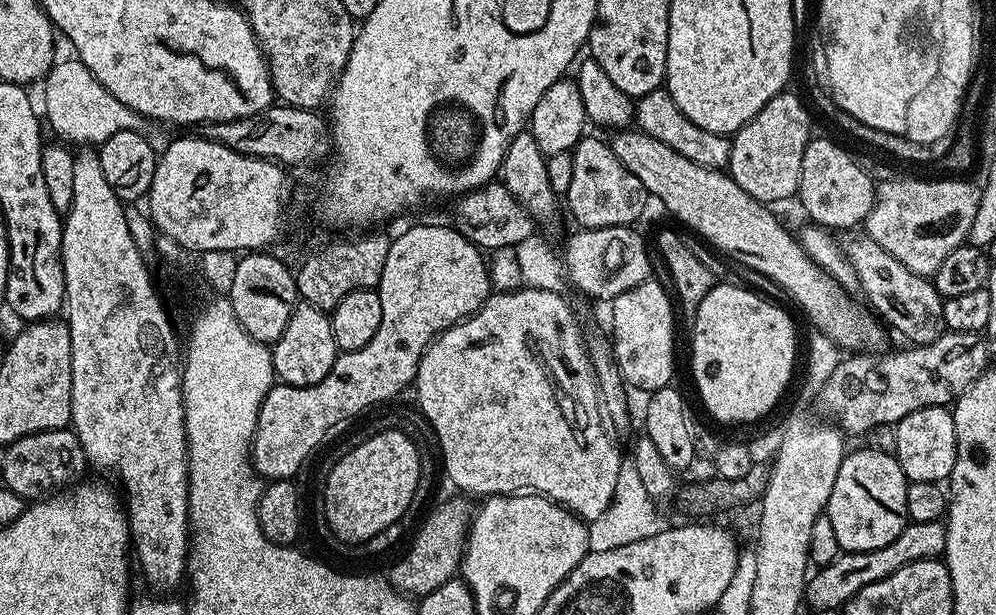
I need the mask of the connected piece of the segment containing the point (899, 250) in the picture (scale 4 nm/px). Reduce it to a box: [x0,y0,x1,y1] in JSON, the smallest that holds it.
[862,178,980,277]

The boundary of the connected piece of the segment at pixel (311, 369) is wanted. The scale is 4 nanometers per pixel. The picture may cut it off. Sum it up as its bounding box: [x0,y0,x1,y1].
[271,302,338,386]

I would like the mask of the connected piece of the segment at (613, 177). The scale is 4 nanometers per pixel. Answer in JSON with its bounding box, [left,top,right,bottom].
[566,134,650,228]

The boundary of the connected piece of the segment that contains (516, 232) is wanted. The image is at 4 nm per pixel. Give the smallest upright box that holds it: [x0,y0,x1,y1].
[452,182,537,250]

